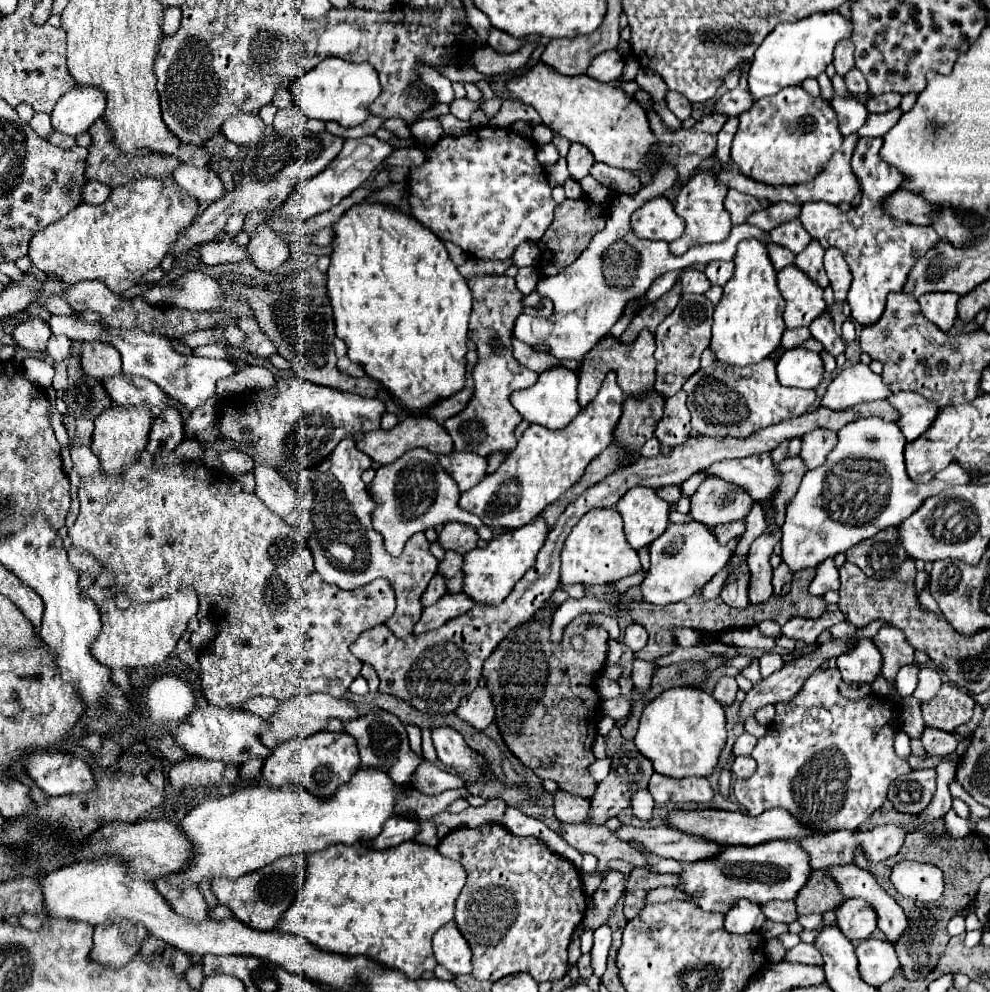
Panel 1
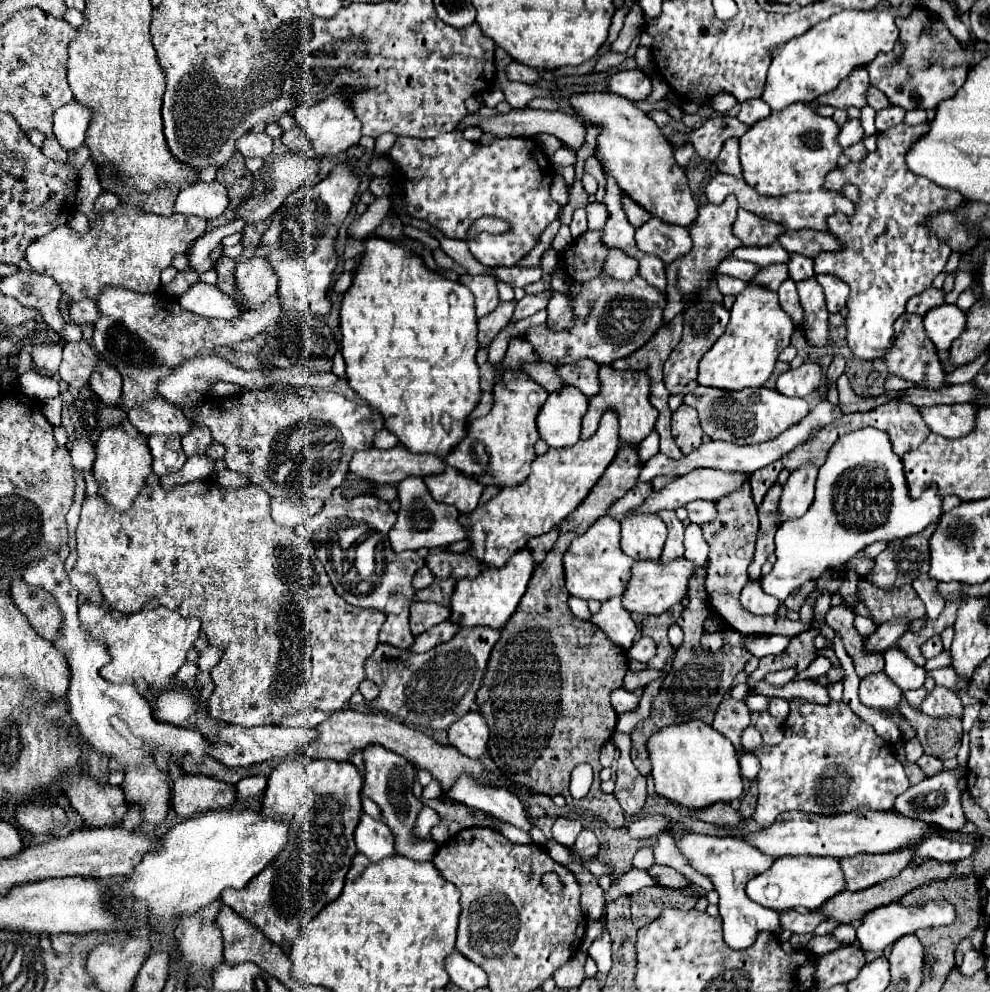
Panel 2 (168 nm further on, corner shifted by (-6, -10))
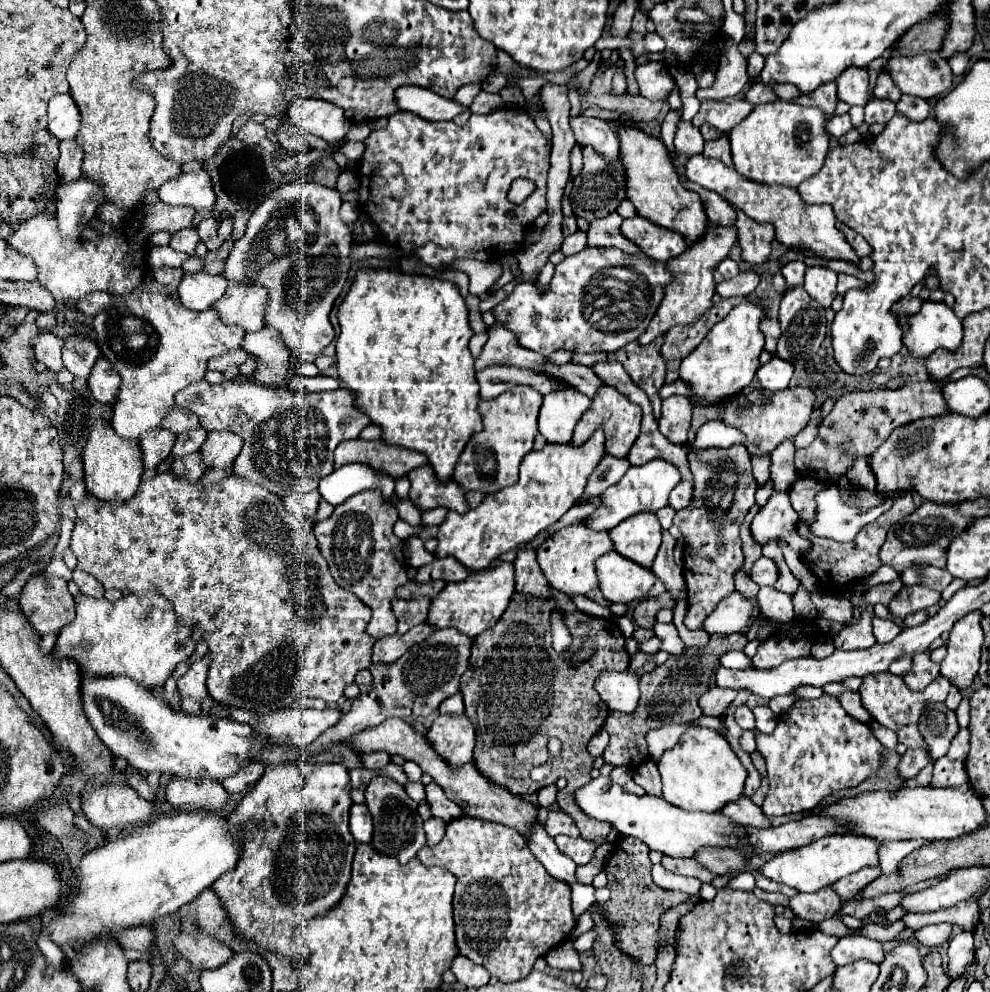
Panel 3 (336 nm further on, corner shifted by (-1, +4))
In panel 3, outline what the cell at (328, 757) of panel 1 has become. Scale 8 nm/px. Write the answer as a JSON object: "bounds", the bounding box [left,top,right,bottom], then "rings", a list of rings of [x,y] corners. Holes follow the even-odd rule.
{"bounds":[213,762,355,968],"rings":[[[285,762],[285,764],[277,764],[277,766],[267,766],[265,768],[265,774],[261,776],[261,780],[249,790],[249,794],[239,802],[239,806],[229,814],[229,820],[233,826],[243,826],[247,828],[247,836],[243,840],[243,848],[241,848],[241,860],[239,860],[239,866],[235,870],[229,870],[225,872],[215,884],[213,884],[213,890],[219,894],[221,902],[223,902],[223,908],[227,910],[235,930],[247,938],[247,940],[253,940],[255,944],[259,944],[261,948],[265,950],[271,950],[271,952],[277,952],[277,954],[283,954],[287,958],[293,958],[293,966],[295,968],[301,968],[305,962],[307,962],[307,948],[305,946],[299,946],[299,944],[293,944],[291,946],[291,938],[293,938],[293,932],[303,926],[309,918],[317,916],[317,914],[325,914],[327,908],[333,908],[343,892],[345,892],[345,886],[349,882],[349,876],[351,876],[351,862],[353,862],[353,854],[355,854],[355,840],[349,832],[349,808],[351,808],[353,800],[351,800],[351,782],[349,782],[349,770],[343,766],[343,764],[311,764],[311,762]]]}

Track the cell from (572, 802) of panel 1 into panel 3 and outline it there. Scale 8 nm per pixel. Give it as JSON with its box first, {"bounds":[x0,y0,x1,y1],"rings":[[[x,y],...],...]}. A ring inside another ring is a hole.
{"bounds":[545,810,579,838],"rings":[[[551,810],[549,812],[549,818],[545,822],[545,830],[549,836],[557,836],[557,834],[567,834],[567,836],[573,836],[577,838],[579,836],[579,828],[577,824],[573,822],[573,818],[569,814],[565,814],[563,810]]]}

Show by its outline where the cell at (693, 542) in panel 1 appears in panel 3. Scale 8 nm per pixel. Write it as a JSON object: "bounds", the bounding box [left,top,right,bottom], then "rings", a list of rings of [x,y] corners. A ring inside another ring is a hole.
{"bounds":[599,550,657,604],"rings":[[[611,550],[599,558],[599,588],[609,602],[631,604],[649,594],[657,576],[651,568],[645,568],[619,552]]]}

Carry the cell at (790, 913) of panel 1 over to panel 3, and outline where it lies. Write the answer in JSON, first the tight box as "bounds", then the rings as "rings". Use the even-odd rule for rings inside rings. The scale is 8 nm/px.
{"bounds":[789,888,841,922],"rings":[[[821,888],[813,894],[797,894],[791,898],[789,908],[797,918],[805,918],[811,922],[821,922],[837,914],[841,906],[841,898],[833,888]]]}

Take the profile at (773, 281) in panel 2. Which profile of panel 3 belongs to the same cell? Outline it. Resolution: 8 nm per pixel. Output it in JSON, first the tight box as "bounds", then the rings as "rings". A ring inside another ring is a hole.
{"bounds":[717,270,759,298],"rings":[[[755,270],[739,272],[735,278],[717,284],[717,294],[721,298],[733,298],[733,296],[747,296],[751,294],[759,284],[759,274]]]}

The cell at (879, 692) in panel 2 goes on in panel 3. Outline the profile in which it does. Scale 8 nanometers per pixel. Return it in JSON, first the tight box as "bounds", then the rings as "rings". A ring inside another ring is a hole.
{"bounds":[859,672,949,748],"rings":[[[881,672],[881,674],[871,674],[863,678],[863,684],[859,688],[863,706],[867,708],[867,712],[871,714],[873,720],[877,720],[879,724],[883,724],[885,728],[891,728],[897,732],[899,742],[905,744],[907,748],[927,748],[927,744],[923,742],[923,738],[919,736],[917,730],[917,720],[921,716],[921,710],[927,702],[943,702],[949,694],[949,680],[947,678],[939,678],[935,680],[935,684],[931,684],[931,688],[927,688],[927,692],[911,692],[907,688],[907,684],[903,682],[903,678],[891,674],[891,672]]]}

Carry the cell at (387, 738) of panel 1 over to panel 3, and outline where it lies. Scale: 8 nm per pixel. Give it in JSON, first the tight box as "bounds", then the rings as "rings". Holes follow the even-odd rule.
{"bounds":[365,774,427,864],"rings":[[[383,774],[373,776],[373,780],[369,782],[365,790],[365,804],[369,806],[373,820],[375,820],[375,836],[371,840],[373,848],[377,848],[383,854],[397,856],[405,864],[407,860],[415,858],[423,846],[427,846],[423,820],[417,814],[417,802],[413,802],[407,796],[405,788],[397,784],[393,778],[383,776]]]}

